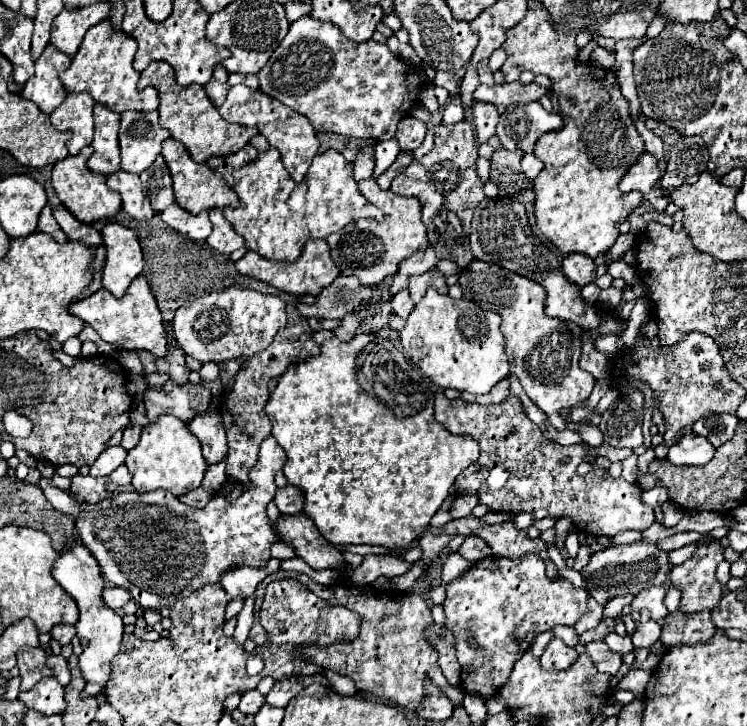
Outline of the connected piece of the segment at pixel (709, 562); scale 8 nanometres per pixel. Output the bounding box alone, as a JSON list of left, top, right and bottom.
[669,539,723,613]

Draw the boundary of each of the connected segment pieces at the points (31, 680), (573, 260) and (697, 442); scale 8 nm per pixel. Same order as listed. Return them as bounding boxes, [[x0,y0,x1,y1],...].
[[17,647,53,691],[563,253,595,287],[667,433,715,465]]

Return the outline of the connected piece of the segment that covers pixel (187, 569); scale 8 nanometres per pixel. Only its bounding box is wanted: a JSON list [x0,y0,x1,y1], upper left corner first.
[75,435,287,611]

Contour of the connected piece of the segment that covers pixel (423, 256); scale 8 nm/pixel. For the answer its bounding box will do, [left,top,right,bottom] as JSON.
[393,247,439,293]

